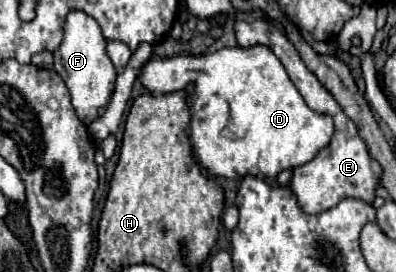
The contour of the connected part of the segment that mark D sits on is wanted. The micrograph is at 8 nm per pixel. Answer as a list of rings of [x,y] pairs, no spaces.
[[[256,44],[250,48],[222,48],[200,58],[192,58],[192,55],[179,55],[164,60],[150,58],[140,66],[138,80],[148,92],[163,94],[194,84],[190,140],[200,164],[212,176],[244,178],[246,174],[252,174],[262,178],[276,177],[286,168],[296,168],[310,162],[316,152],[330,142],[334,132],[332,118],[308,108],[308,104],[288,78],[284,66],[268,46]]]

